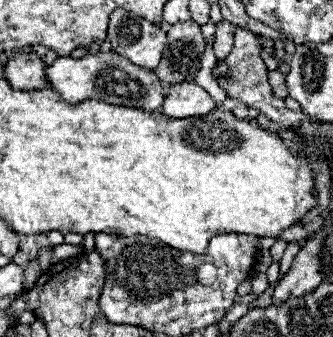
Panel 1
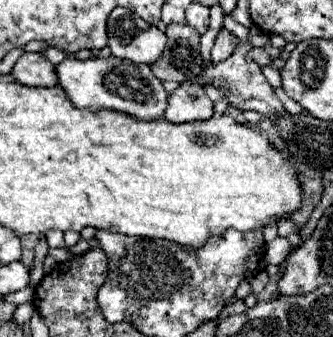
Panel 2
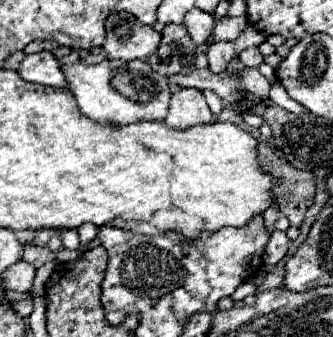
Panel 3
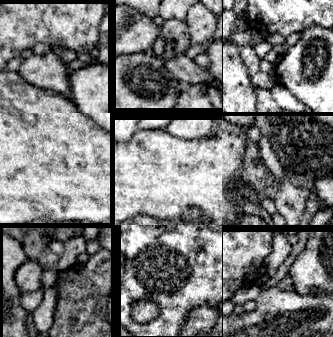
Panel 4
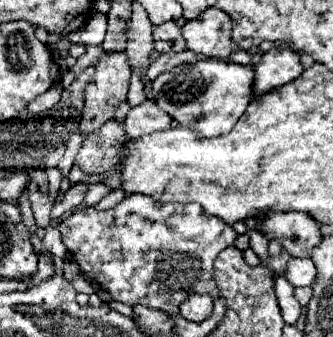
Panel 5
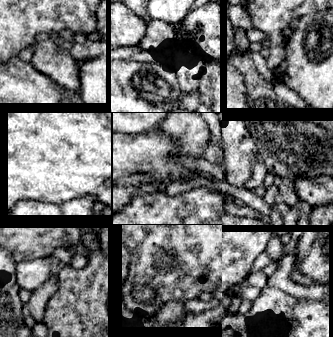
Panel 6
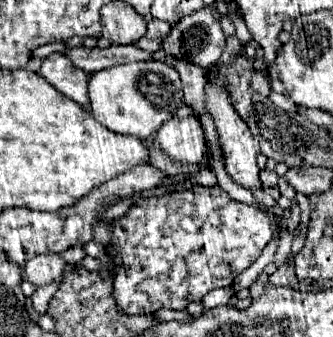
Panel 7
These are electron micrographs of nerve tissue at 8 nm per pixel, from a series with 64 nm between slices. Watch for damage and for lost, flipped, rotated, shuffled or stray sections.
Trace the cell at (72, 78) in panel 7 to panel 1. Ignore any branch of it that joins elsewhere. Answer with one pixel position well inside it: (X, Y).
(25, 72)

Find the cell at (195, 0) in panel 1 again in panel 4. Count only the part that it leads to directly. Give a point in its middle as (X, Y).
(203, 24)

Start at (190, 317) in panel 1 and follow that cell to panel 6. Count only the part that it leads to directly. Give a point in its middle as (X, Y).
(182, 242)

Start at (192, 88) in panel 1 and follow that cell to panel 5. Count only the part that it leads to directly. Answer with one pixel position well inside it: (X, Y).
(147, 119)

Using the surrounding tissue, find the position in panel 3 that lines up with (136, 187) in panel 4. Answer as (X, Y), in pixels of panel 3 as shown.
(133, 180)

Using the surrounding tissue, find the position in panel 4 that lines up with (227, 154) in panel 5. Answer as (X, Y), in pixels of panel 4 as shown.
(103, 152)

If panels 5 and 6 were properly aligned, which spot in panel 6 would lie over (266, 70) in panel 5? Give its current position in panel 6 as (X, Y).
(60, 61)

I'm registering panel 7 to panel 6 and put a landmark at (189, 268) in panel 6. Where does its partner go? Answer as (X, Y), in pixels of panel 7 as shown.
(179, 278)

